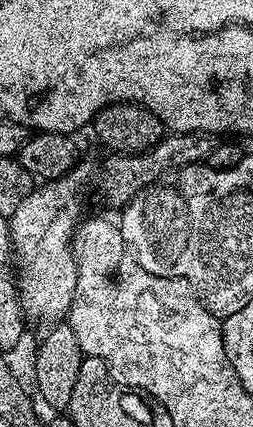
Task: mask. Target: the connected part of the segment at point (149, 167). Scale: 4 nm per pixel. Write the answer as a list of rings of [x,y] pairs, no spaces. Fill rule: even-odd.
[[[179,131],[163,134],[161,141],[142,155],[111,154],[110,160],[100,167],[100,174],[96,179],[98,195],[108,206],[121,209],[126,206],[127,201],[136,197],[136,193],[140,193],[140,189],[152,185],[169,171],[205,164],[208,153],[212,153],[214,144],[215,140],[205,131]]]

